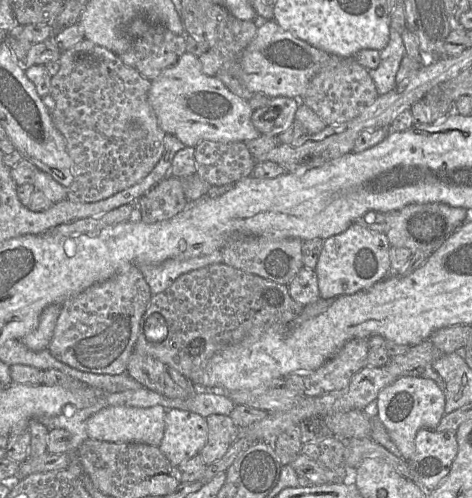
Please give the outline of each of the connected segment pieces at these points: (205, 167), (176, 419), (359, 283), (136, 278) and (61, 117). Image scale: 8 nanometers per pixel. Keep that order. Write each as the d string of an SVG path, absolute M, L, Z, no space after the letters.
M202 141L195 147L196 173L212 187L251 176L255 160L244 142Z
M168 409L164 436L158 447L171 464L178 467L198 455L207 439L206 418L190 411Z
M353 223L342 233L324 240L314 269L318 278L320 298L336 299L365 290L385 279L390 273L390 243L385 233Z
M124 266L111 278L86 288L61 305L47 350L58 361L83 372L123 374L134 352L140 322L151 298L150 287L139 267Z
M83 39L63 51L59 62L59 70L51 79L49 94L55 100L55 110L51 113L53 124L65 138L72 160L74 179L68 187L66 199L75 203L97 202L145 178L162 155L166 133L160 128L148 101L151 81L126 66L114 52Z

